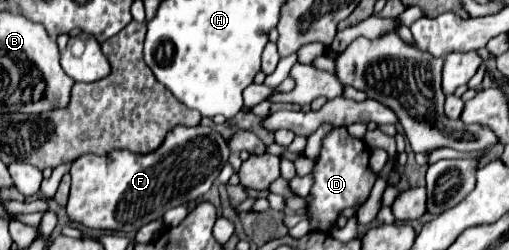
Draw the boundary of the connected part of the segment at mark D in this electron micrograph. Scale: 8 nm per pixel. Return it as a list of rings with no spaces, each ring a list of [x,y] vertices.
[[[333,127],[321,143],[319,157],[313,165],[313,187],[309,191],[311,201],[307,207],[309,223],[313,231],[325,231],[335,225],[339,213],[345,207],[357,209],[361,203],[367,201],[379,173],[373,173],[369,167],[369,147],[363,143],[363,139],[355,139],[347,133],[345,127]]]

